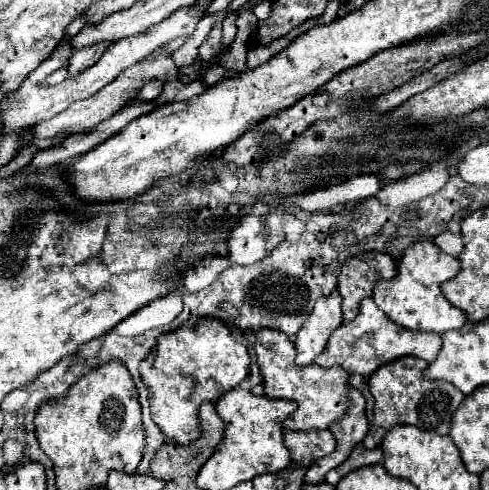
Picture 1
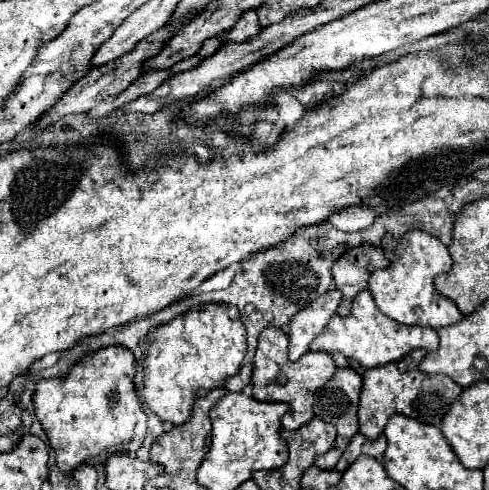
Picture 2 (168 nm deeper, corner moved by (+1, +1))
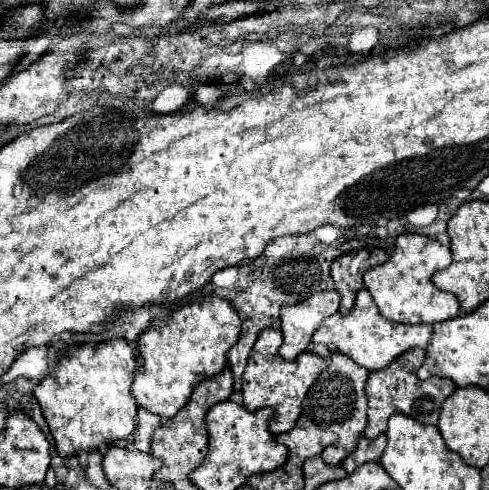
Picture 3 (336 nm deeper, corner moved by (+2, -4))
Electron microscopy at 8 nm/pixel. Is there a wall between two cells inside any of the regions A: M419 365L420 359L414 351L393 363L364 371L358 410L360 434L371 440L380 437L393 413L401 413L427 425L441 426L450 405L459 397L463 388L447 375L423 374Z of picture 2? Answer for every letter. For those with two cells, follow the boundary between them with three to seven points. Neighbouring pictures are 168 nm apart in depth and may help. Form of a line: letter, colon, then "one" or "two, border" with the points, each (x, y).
A: one

